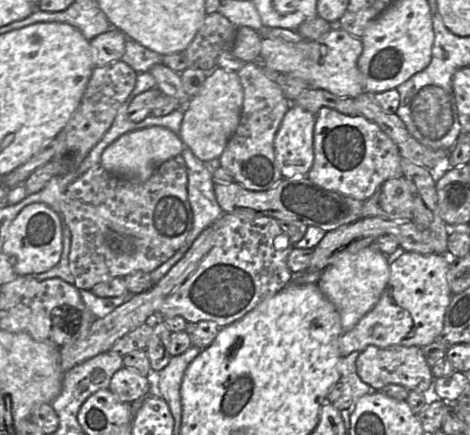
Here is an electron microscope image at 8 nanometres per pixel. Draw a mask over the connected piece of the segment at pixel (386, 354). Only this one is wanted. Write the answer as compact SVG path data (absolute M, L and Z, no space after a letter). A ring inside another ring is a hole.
M370 345L357 357L356 369L360 379L375 390L380 390L389 384L397 384L408 391L423 393L436 379L423 356L422 348L417 346L392 346L382 349Z

